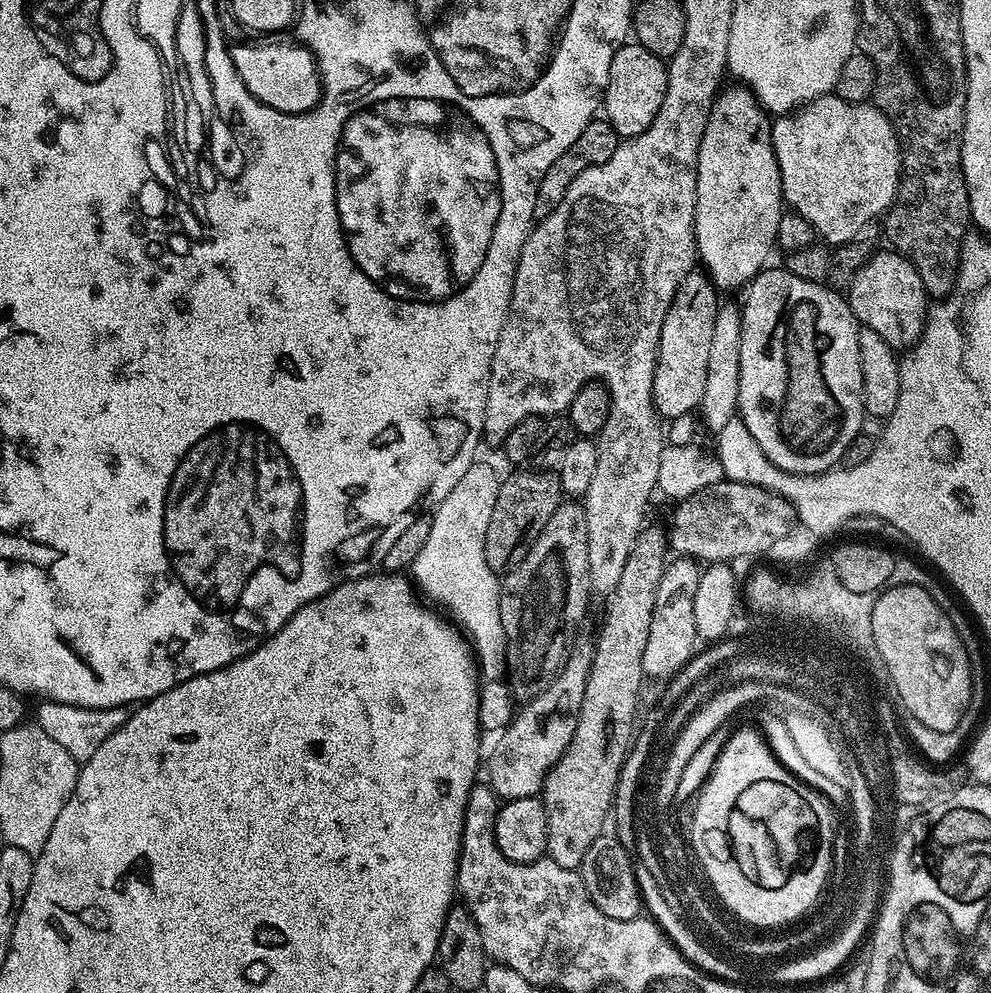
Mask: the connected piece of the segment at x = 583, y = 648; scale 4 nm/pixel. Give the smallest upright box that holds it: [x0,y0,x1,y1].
[488,639,594,801]

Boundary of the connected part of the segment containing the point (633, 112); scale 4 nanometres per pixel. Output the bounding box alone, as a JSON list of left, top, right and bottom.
[602,42,668,138]

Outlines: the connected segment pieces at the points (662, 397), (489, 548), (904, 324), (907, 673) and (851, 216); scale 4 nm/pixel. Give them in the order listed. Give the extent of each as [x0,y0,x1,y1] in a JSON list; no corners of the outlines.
[[652,271,718,422],[486,472,562,574],[846,250,930,350],[873,585,971,732],[770,94,900,246]]

